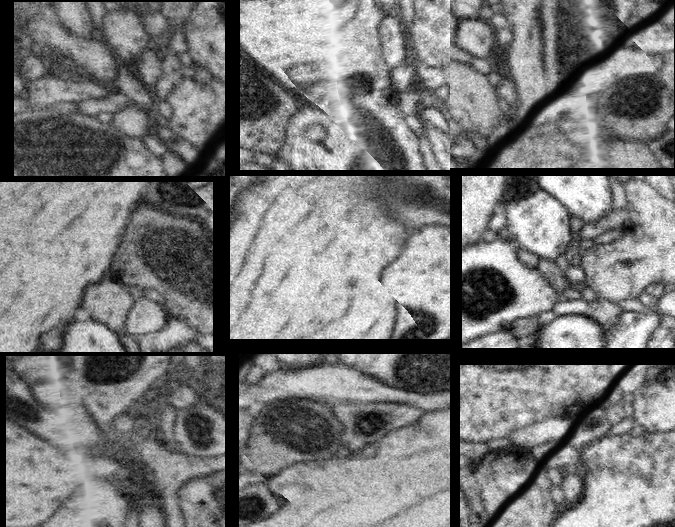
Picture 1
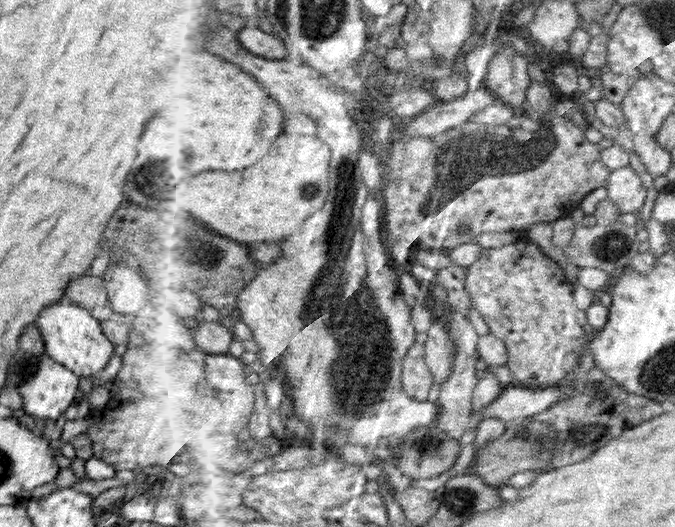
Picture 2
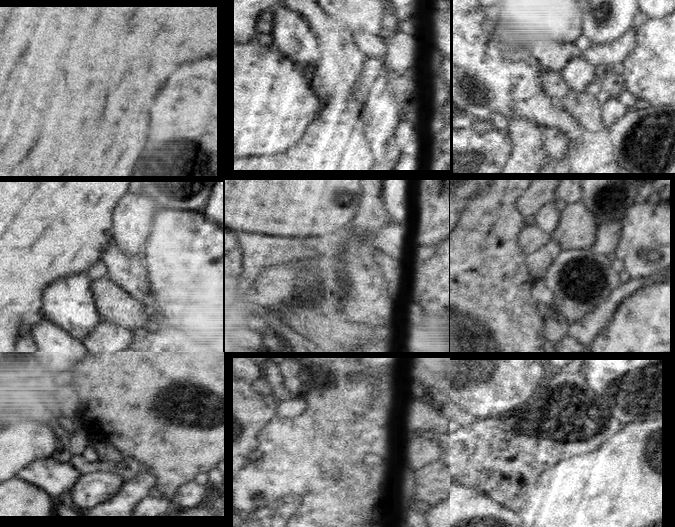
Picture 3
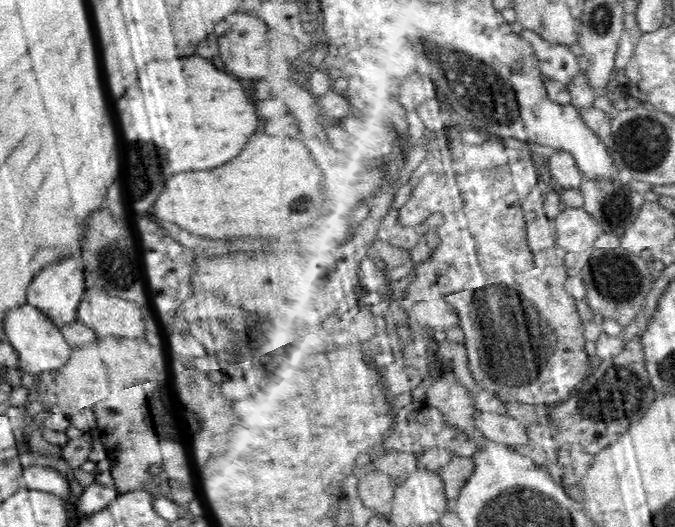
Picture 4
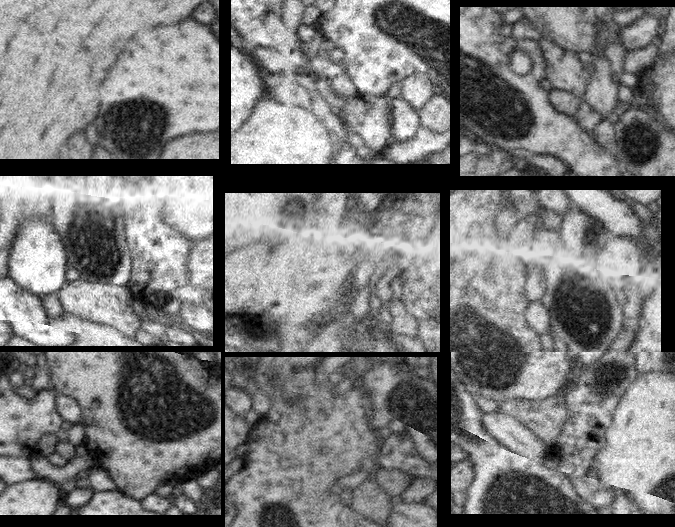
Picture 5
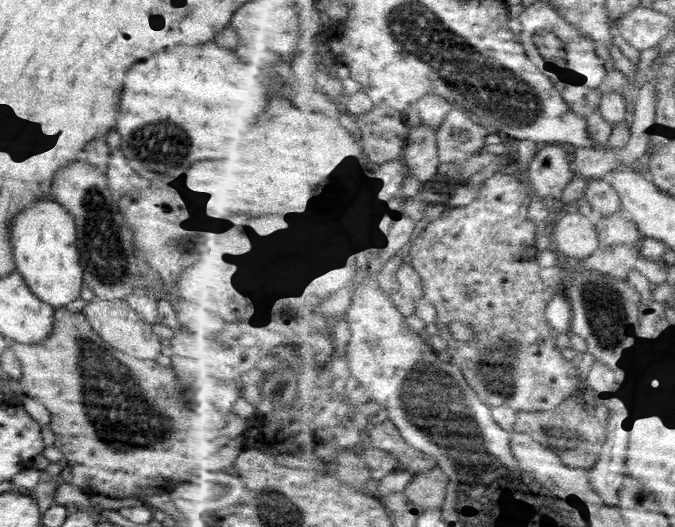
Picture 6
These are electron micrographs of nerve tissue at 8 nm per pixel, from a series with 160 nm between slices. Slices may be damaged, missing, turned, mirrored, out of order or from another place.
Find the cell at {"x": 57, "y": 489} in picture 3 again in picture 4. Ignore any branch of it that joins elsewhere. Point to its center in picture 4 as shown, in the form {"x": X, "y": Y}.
{"x": 36, "y": 479}

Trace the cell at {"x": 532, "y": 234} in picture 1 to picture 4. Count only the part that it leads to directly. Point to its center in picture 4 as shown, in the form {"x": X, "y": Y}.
{"x": 40, "y": 348}

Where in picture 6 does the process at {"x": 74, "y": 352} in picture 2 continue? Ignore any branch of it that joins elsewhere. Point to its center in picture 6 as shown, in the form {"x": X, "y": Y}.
{"x": 43, "y": 239}

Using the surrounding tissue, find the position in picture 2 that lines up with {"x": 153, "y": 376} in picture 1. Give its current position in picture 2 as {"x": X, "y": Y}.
{"x": 366, "y": 34}

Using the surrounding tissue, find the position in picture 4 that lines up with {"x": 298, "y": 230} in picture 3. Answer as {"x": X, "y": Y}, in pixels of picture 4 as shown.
{"x": 250, "y": 236}

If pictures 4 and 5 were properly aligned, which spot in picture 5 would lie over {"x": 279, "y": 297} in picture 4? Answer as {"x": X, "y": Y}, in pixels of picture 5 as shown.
{"x": 290, "y": 298}

